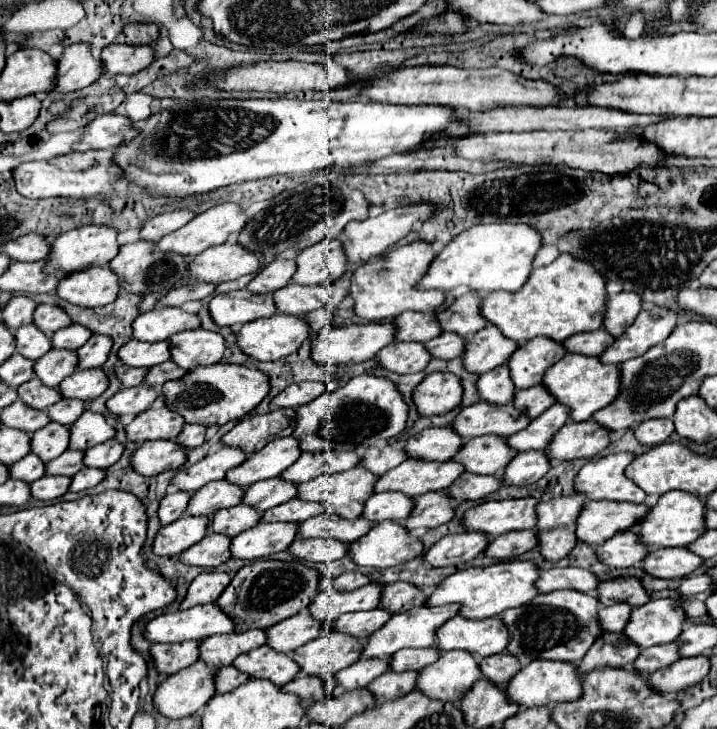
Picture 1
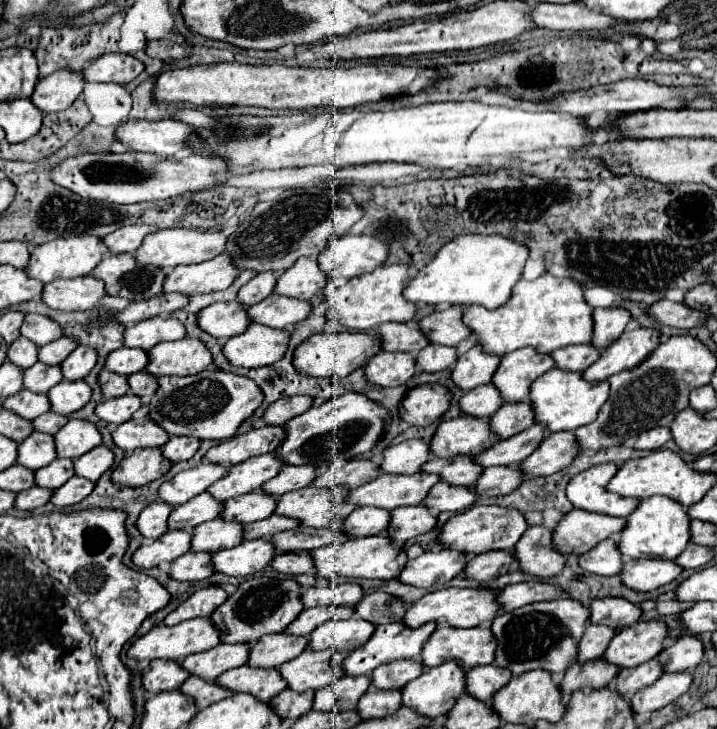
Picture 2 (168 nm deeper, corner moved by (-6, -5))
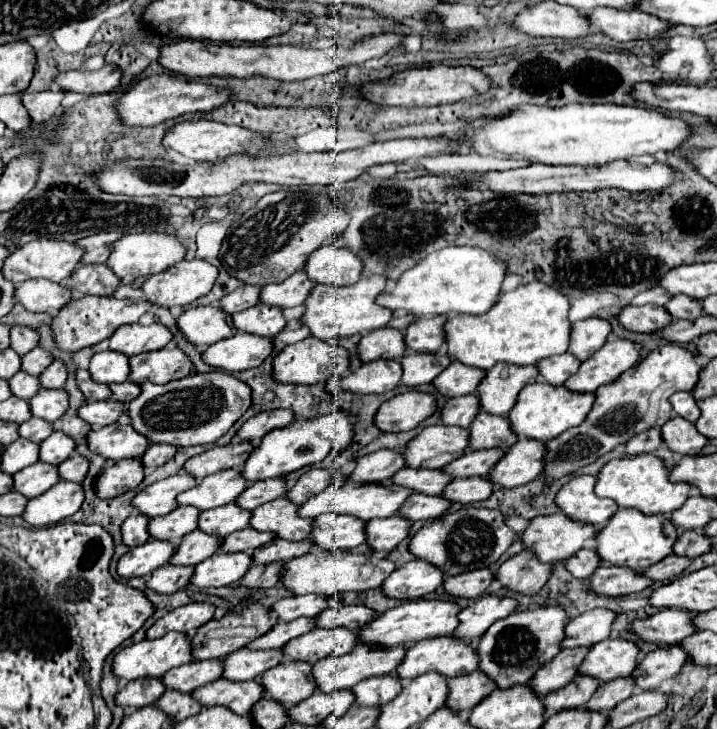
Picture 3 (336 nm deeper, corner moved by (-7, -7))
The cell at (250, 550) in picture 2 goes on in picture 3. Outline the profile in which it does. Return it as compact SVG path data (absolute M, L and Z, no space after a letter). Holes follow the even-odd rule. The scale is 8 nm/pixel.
M216 552L214 556L196 564L192 584L198 588L234 584L252 566L250 556L252 554L246 554L246 552L234 552L234 554L232 552Z

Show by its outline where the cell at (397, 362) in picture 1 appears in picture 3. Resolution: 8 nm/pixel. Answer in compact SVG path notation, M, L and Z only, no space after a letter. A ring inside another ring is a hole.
M374 360L362 364L358 370L336 376L328 382L328 390L340 394L344 390L356 394L380 394L394 390L402 378L402 366L396 360Z

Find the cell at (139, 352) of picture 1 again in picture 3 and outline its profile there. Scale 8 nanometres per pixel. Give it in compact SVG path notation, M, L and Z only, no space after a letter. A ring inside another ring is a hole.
M106 350L98 352L90 360L90 374L96 382L100 384L114 384L114 382L124 382L130 376L130 364L128 356L122 356L120 352Z

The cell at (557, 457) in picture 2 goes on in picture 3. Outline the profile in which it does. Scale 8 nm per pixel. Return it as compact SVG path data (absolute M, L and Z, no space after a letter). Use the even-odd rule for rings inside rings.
M518 440L508 452L506 456L496 464L496 468L490 472L490 480L498 486L506 486L506 488L514 488L514 486L522 486L528 484L532 480L536 480L542 474L542 468L546 464L546 444L538 444L538 440Z

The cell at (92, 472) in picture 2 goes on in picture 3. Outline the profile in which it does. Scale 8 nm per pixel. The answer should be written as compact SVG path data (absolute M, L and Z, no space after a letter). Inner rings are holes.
M72 454L64 464L60 464L60 478L62 480L72 480L72 482L82 482L88 474L90 462L88 458L80 454Z

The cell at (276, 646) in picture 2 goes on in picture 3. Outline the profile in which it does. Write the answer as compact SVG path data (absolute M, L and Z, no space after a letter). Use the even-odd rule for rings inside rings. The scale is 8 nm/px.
M242 648L226 656L222 676L228 680L254 680L262 676L262 672L278 666L282 660L284 660L282 648L276 650Z

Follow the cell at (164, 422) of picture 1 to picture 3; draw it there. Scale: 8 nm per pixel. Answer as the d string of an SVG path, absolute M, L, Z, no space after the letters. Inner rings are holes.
M110 424L88 434L88 446L92 452L104 456L106 460L140 458L150 446L146 436L138 436L132 426Z

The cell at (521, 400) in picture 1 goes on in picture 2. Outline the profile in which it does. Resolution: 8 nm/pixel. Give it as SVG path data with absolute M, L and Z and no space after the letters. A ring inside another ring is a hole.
M529 402L503 404L489 418L489 426L501 440L511 438L513 434L519 434L533 426L533 410L529 410Z

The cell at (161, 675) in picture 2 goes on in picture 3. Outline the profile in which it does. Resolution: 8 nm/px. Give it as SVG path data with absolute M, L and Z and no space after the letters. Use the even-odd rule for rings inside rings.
M160 678L154 680L130 680L130 684L124 684L124 688L116 694L116 702L126 708L126 706L148 706L154 704L154 700L158 700L158 696L162 696L162 692L166 692L166 688L162 688Z

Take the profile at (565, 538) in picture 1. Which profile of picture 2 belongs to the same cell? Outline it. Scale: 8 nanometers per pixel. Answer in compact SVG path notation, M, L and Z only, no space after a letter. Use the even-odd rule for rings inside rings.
M547 526L527 528L527 532L517 542L513 556L519 562L521 572L537 578L551 578L565 566L565 556L557 554L557 550L549 546Z

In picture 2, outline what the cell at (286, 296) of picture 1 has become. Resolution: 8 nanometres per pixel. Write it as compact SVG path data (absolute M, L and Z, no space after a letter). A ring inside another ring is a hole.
M271 294L259 304L247 308L247 314L253 322L279 330L289 330L293 324L305 320L309 312L311 312L309 302L297 302L293 298L281 298L277 294Z

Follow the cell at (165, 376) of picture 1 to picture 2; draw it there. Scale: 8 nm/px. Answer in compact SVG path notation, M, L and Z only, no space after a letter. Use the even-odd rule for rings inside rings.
M137 372L137 374L127 376L127 384L129 384L131 394L145 398L145 396L153 396L153 390L157 388L157 378L145 372Z

